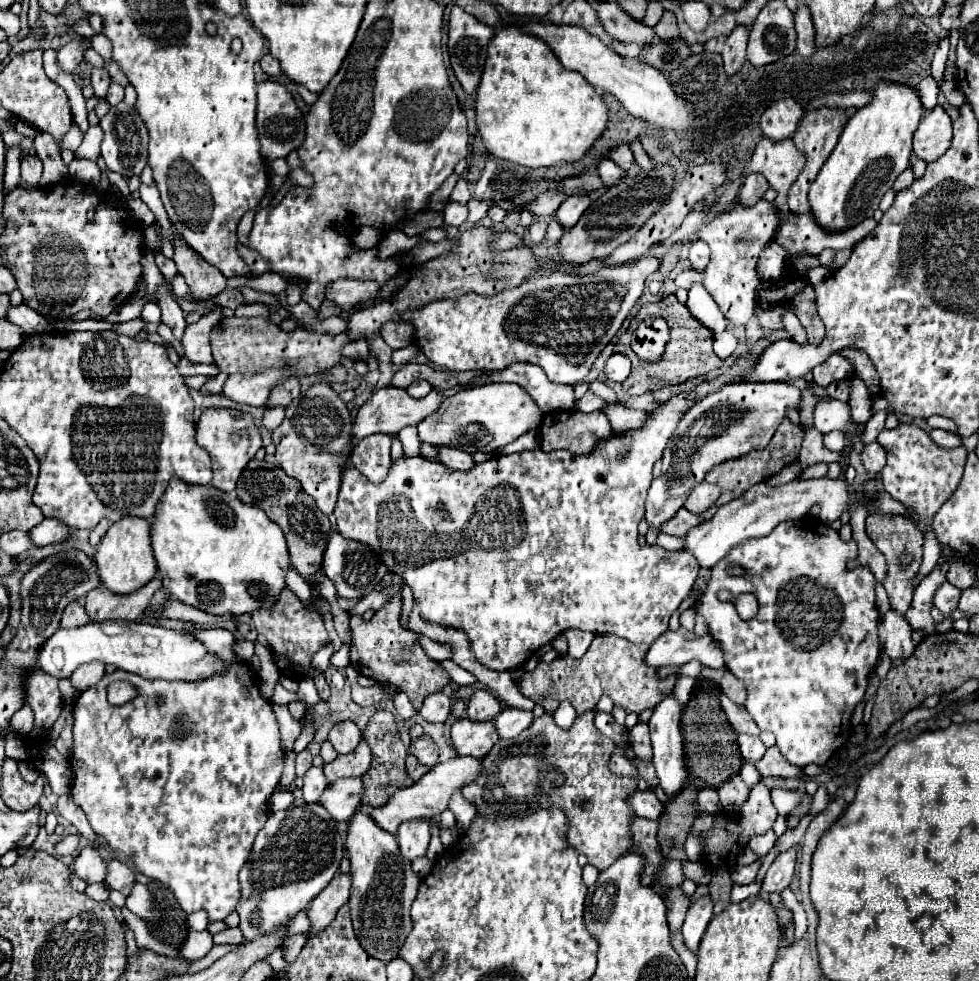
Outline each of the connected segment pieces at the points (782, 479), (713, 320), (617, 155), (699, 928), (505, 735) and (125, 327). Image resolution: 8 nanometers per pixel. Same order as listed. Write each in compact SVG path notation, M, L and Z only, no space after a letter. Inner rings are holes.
M793 461L793 463L787 465L781 473L777 473L775 477L771 477L767 483L769 483L769 485L775 485L775 483L791 483L791 481L795 481L795 479L799 477L799 473L801 473L799 461Z
M695 283L689 289L687 297L687 307L695 319L699 319L705 327L709 327L713 333L723 333L725 331L725 317L719 313L719 307L715 305L713 297L705 291L701 283Z
M618 144L610 149L608 151L608 158L625 171L636 174L640 171L640 167L637 165L632 151L625 144Z
M703 897L689 907L681 931L683 931L685 945L691 953L697 951L699 941L701 941L705 929L707 929L707 923L711 921L711 917L713 917L713 903L711 903L709 897Z
M503 709L499 717L495 717L495 729L501 739L511 739L517 737L529 723L533 721L531 711L521 711L521 709Z
M137 317L137 319L133 319L133 321L125 321L125 323L113 323L113 333L117 333L117 335L131 335L131 337L135 337L141 329L143 329L143 321Z

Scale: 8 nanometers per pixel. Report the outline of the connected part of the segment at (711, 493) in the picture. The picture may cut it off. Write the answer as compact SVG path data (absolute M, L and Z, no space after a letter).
M703 481L687 497L685 509L689 509L691 513L703 513L705 509L709 509L717 501L717 497L719 497L719 487Z

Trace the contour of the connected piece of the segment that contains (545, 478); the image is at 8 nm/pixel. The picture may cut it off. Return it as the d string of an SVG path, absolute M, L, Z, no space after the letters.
M695 391L677 393L671 399L667 399L665 403L661 403L655 411L647 413L641 429L631 429L631 431L623 431L623 433L615 433L611 437L599 439L591 453L577 455L577 457L569 457L569 453L565 449L557 449L551 453L535 449L535 451L523 451L523 453L515 453L515 455L499 455L499 457L489 459L485 463L477 463L475 467L471 467L467 471L453 471L447 465L443 465L439 461L429 461L421 455L401 457L391 463L389 475L381 483L371 483L361 471L357 471L355 467L347 467L343 471L341 489L339 489L339 497L337 497L337 505L335 505L337 531L347 539L371 545L379 553L385 567L393 575L401 577L405 585L411 587L415 603L417 603L421 617L425 621L437 623L441 627L453 627L453 629L465 631L469 637L469 643L471 643L471 653L487 669L493 669L499 673L519 669L525 665L525 661L531 657L531 653L537 653L543 645L551 643L561 631L571 629L571 627L577 627L581 631L591 631L591 633L615 633L623 639L629 639L631 643L651 645L661 633L667 631L669 617L681 605L681 601L689 595L689 591L697 579L699 563L695 563L695 557L691 557L691 553L687 553L687 551L667 551L655 544L644 547L639 545L637 543L637 523L645 515L645 497L647 497L647 489L653 479L651 477L653 465L655 465L655 461L661 459L663 449L665 449L667 441L671 439L671 433L677 429L679 421L683 419L683 415L699 399L701 397Z

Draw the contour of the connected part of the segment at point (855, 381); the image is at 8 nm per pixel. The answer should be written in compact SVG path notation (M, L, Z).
M856 374L848 379L850 387L849 405L851 405L851 415L855 417L857 423L867 423L871 417L871 399L869 399L869 391Z

